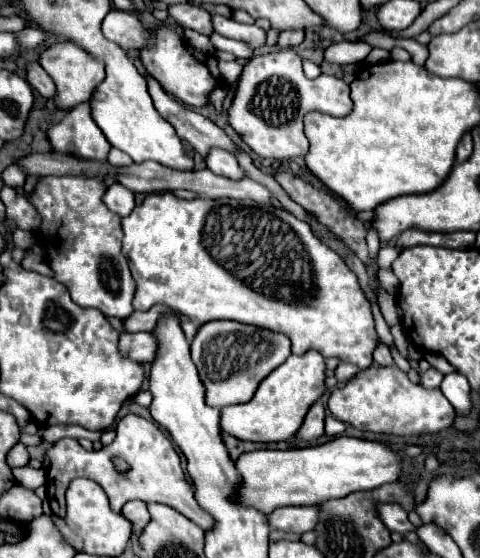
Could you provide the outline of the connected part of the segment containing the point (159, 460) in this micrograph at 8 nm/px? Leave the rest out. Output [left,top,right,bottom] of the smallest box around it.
[47,414,213,530]

